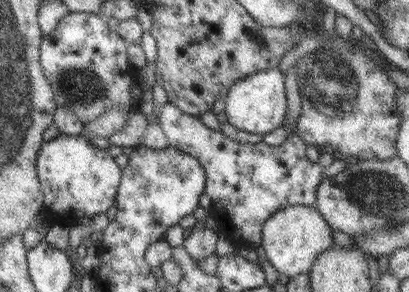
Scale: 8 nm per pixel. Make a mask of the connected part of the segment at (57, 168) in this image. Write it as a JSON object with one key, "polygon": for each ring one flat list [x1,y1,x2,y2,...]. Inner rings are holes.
{"polygon":[[60,134,54,140,45,141,38,157,38,174,45,194,45,207,56,218,82,218,102,214,112,206,117,196,121,169,116,166,108,148,99,148,90,143,82,134]]}

